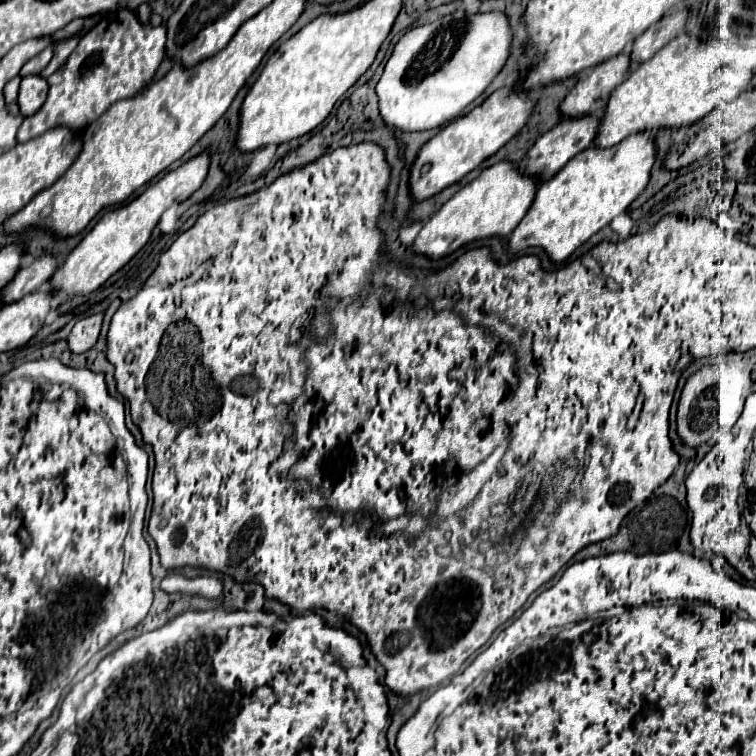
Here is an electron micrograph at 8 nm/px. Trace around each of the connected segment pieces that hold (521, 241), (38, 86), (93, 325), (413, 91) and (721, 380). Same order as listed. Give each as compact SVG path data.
M652 131L630 135L608 149L588 147L578 159L570 159L550 183L542 183L536 189L534 203L508 237L508 253L516 255L528 247L540 247L552 263L564 263L594 233L624 213L638 193L642 193L650 181L654 161L656 147Z
M28 75L22 79L20 83L20 93L18 93L18 107L20 107L20 115L22 117L30 117L34 115L46 101L46 91L48 91L48 83L46 79L38 77L38 75Z
M102 313L86 317L86 319L80 319L72 327L72 331L70 331L68 339L66 339L70 351L72 353L84 353L84 351L88 351L98 341L100 325L102 325Z
M458 9L444 19L410 29L394 47L376 85L378 109L386 127L428 131L456 119L492 83L508 59L512 31L502 13L468 15Z
M716 365L702 367L696 375L692 375L682 391L680 403L678 403L678 435L684 445L698 447L706 443L712 433L722 427L732 429L732 425L738 421L744 401L752 389L752 379L748 373L732 373L732 369L718 369Z

